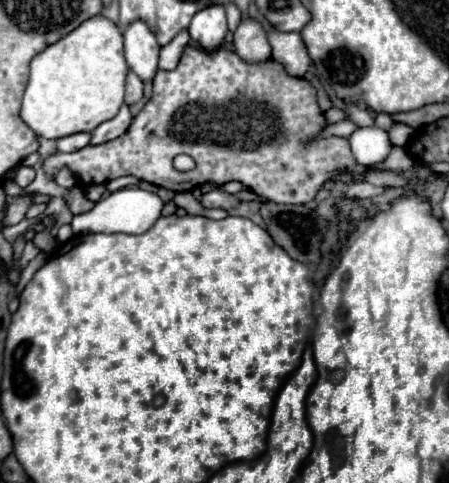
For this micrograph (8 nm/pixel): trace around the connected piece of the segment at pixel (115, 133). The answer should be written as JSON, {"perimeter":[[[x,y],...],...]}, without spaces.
{"perimeter":[[[124,104],[124,106],[120,108],[120,112],[116,114],[116,118],[112,118],[112,120],[108,120],[108,122],[102,122],[102,124],[90,134],[90,136],[92,136],[90,144],[96,146],[96,144],[104,144],[104,142],[108,142],[108,140],[114,140],[114,138],[122,136],[122,134],[128,130],[130,122],[132,122],[130,108]]]}

